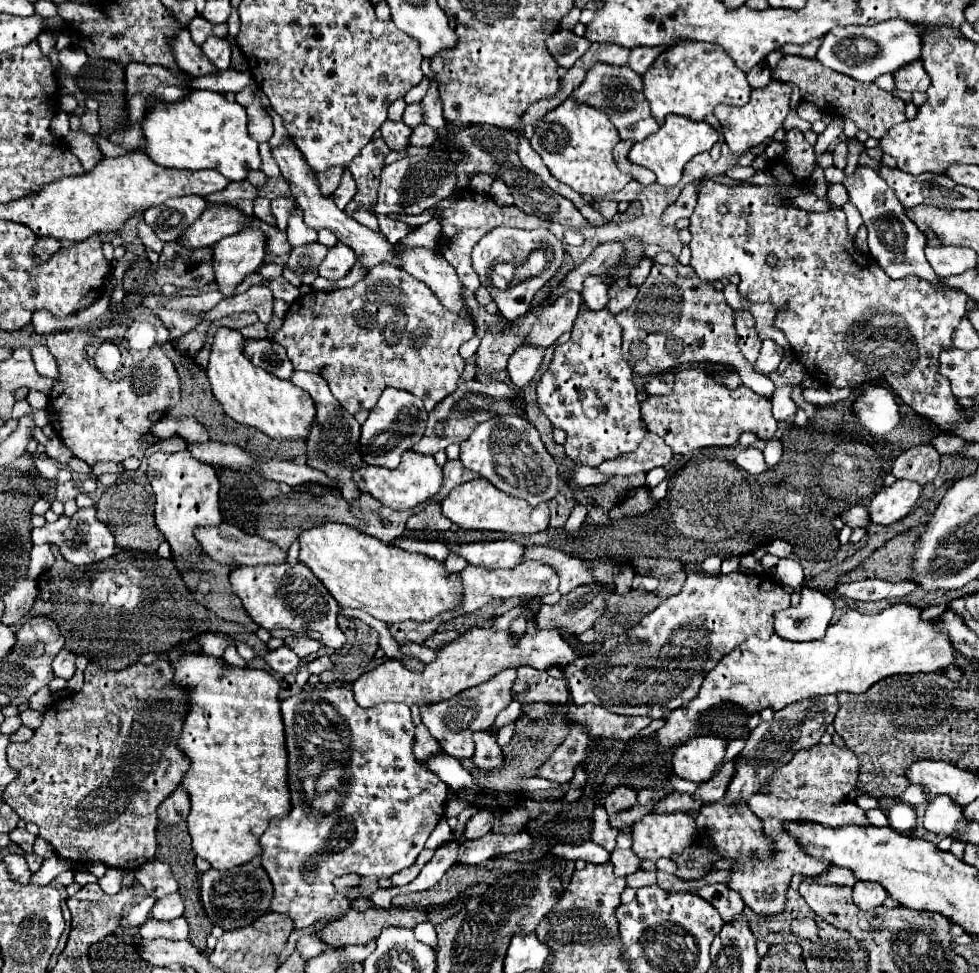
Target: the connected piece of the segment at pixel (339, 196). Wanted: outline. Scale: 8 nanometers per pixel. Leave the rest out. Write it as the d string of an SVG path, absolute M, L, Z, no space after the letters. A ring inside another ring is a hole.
M345 170L343 172L343 178L341 178L341 184L339 184L339 188L333 192L333 198L335 198L335 204L343 210L345 208L345 204L355 196L355 192L357 192L357 184L355 184L355 178L353 178L353 174L349 172L349 170Z

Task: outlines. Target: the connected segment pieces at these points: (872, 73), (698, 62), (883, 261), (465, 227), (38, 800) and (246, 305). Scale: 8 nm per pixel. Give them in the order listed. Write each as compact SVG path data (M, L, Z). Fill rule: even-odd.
M889 20L889 22L879 22L879 24L871 24L871 26L841 26L841 28L833 28L833 32L823 36L823 42L817 50L817 60L841 74L847 74L859 82L873 82L877 76L885 74L885 72L895 72L897 68L901 68L903 64L909 64L913 60L917 60L921 54L921 30L905 20ZM857 38L867 38L871 42L877 44L877 54L869 56L869 58L861 58L855 46Z
M681 42L671 48L667 48L655 62L653 66L643 74L645 78L645 96L651 104L651 114L659 124L663 124L663 118L667 114L681 114L687 116L695 122L705 120L707 114L713 114L717 104L731 104L731 106L743 106L751 98L751 84L747 82L747 74L737 68L735 60L719 46L719 44L709 44L709 42Z
M831 166L825 168L825 178L827 182L839 182L847 188L849 192L849 200L853 202L853 206L861 212L863 222L869 230L869 252L875 258L875 262L893 278L905 278L909 274L921 276L937 286L943 286L937 278L937 274L933 272L933 268L929 266L927 258L925 258L925 236L919 232L919 228L907 218L905 208L899 204L897 196L893 194L893 190L881 180L881 176L867 166L859 166L857 172L847 178L843 174L843 170Z
M469 190L469 194L461 196L451 208L447 210L437 210L437 218L441 218L441 242L439 242L439 254L457 270L461 284L469 290L479 288L479 276L475 274L471 266L471 250L473 246L485 236L485 232L491 232L497 226L513 226L513 228L525 228L525 230L535 230L535 228L549 228L551 222L543 220L539 216L529 216L527 212L521 212L517 206L507 206L499 208L489 194L477 194Z
M157 660L149 666L143 662L135 662L129 668L119 670L119 672L103 670L99 666L99 662L91 662L85 668L85 684L83 684L81 692L65 696L59 704L51 704L45 710L43 724L35 730L31 740L27 740L23 744L9 744L7 746L7 760L19 772L19 778L13 784L9 784L9 788L5 788L3 800L19 814L19 818L23 818L25 822L35 822L39 826L39 836L45 838L55 848L57 856L71 860L71 862L77 862L77 864L103 862L107 866L127 870L127 872L137 870L141 864L149 862L155 856L155 848L157 848L155 826L157 826L159 804L181 784L181 780L183 780L183 776L191 764L191 760L177 746L185 718L189 714L189 700L187 698L189 698L189 690L175 682L175 670L173 670L171 662L167 662L167 660Z
M251 286L247 292L231 296L231 298L223 298L213 310L203 314L205 322L217 322L223 316L229 316L233 312L255 312L259 316L261 322L269 322L271 314L273 314L273 294L267 286Z

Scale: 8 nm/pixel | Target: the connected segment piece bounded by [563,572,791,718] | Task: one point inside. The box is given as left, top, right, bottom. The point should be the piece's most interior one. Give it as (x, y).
(657, 666)

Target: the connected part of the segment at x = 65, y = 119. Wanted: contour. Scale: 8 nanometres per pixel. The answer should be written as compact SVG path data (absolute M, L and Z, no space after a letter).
M57 112L50 123L50 130L57 138L65 138L70 131L69 114L67 112Z

